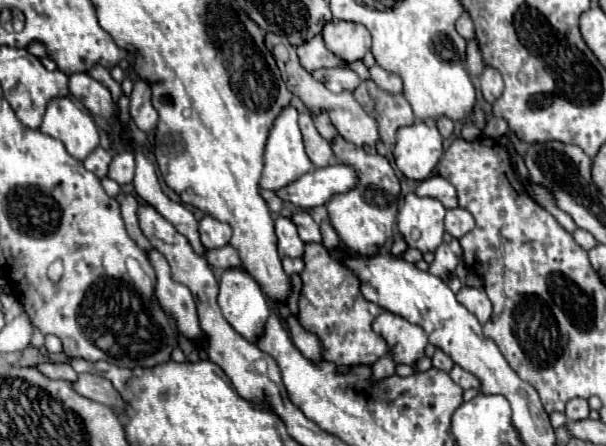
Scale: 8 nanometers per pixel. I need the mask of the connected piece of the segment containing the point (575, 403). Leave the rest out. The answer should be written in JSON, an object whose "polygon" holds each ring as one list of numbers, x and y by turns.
{"polygon":[[571,399,571,401,567,403,565,417,567,417,569,421,587,419,587,417,589,417,589,403,587,403,585,399]]}

